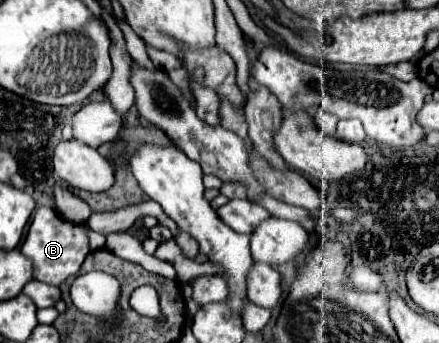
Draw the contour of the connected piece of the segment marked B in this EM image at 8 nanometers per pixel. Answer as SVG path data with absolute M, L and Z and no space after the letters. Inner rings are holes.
M38 207L34 217L32 217L28 235L26 235L20 251L28 259L32 259L32 269L34 269L36 281L42 281L42 283L48 283L48 285L60 285L66 277L78 275L80 265L84 263L86 255L90 253L88 225L64 221L54 209Z

